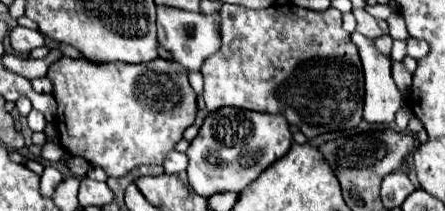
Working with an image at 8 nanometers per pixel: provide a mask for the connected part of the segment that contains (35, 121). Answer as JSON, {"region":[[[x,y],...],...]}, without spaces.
{"region":[[[32,110],[32,112],[28,114],[28,126],[32,128],[32,132],[44,132],[46,120],[44,120],[44,116],[42,116],[38,110]]]}

